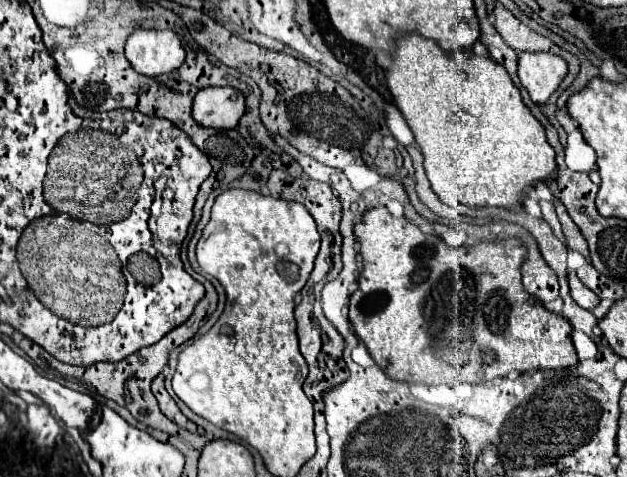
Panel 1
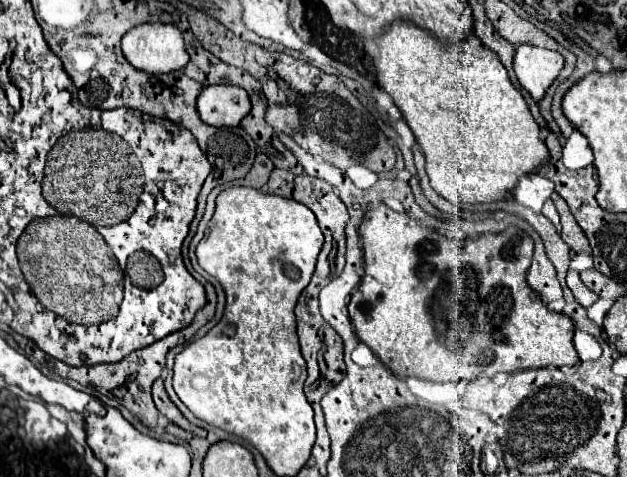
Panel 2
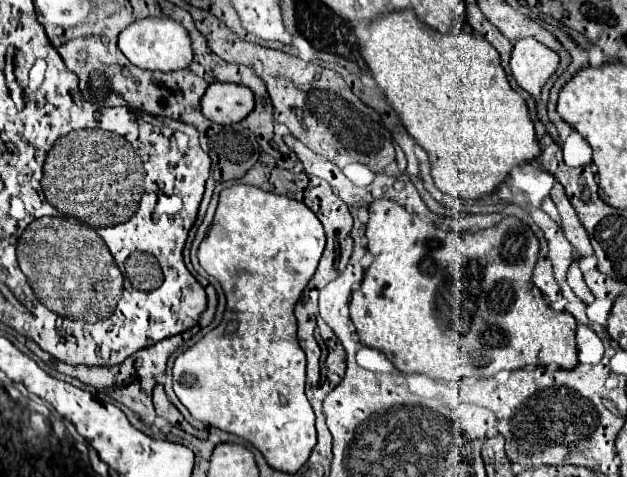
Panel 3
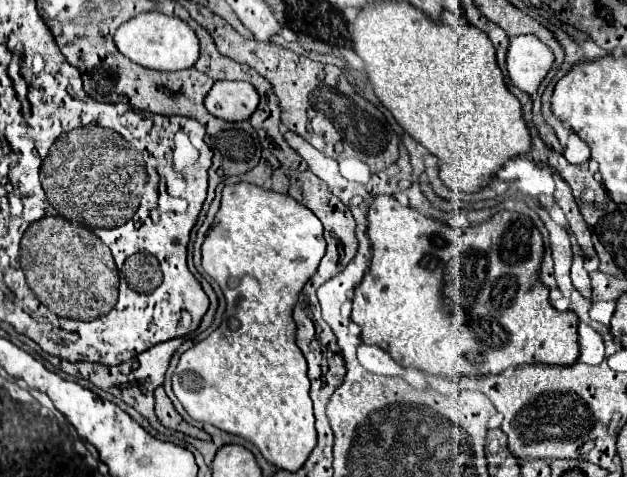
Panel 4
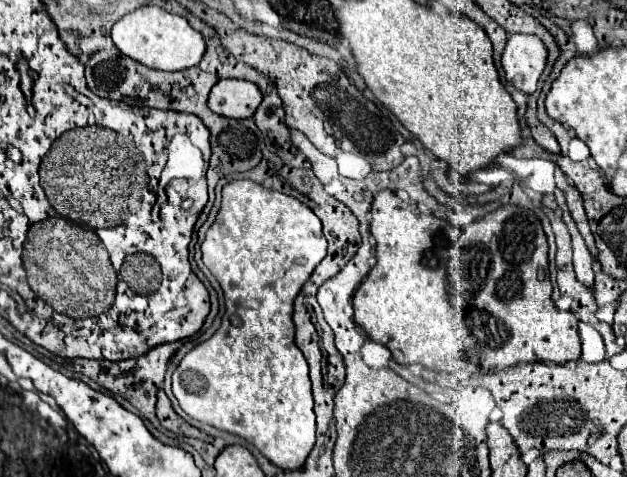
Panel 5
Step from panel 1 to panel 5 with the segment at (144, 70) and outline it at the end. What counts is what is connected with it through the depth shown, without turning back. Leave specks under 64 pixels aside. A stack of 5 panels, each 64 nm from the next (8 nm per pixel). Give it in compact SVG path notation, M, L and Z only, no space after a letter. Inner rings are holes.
M152 4L140 6L134 12L124 14L112 26L112 40L122 54L126 54L154 70L192 68L202 60L202 56L206 52L206 42L202 40L202 34L198 30L194 30L186 18L166 12L164 8L158 8Z

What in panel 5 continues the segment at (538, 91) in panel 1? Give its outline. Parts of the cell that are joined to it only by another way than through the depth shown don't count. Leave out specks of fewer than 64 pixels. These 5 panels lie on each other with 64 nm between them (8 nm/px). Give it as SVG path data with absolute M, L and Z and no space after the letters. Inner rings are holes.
M510 34L502 52L502 68L506 74L506 82L526 94L532 94L546 66L546 58L548 52L538 36Z

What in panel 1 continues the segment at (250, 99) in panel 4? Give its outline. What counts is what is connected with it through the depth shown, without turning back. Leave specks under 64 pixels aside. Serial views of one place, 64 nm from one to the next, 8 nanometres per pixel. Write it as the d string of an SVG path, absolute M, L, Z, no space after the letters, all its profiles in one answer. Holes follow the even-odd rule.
M202 88L194 98L192 116L208 128L230 130L246 112L246 96L238 88Z

